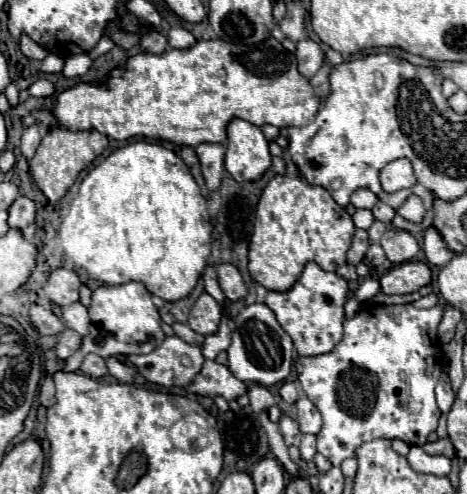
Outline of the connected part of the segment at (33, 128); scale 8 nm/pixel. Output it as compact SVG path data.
M31 124L25 128L23 132L23 138L21 138L21 152L25 154L27 160L33 158L37 146L41 142L41 132L39 132L39 124Z

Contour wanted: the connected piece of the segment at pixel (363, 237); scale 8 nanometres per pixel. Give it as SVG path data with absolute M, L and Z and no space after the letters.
M355 230L353 244L351 244L349 252L347 252L347 262L357 266L357 264L365 258L367 248L369 248L369 238L367 238L367 232L365 232L365 230Z

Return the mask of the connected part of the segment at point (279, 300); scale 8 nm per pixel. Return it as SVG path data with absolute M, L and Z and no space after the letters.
M309 262L299 280L287 292L267 292L267 304L281 328L291 336L299 356L319 356L331 352L343 340L343 306L347 300L347 282L335 274L325 272L315 262Z

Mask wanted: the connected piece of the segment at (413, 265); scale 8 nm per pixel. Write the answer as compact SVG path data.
M403 262L381 278L385 294L411 294L427 284L431 284L431 270L425 262Z

